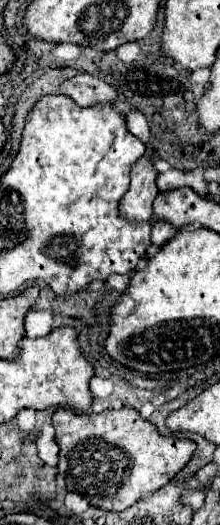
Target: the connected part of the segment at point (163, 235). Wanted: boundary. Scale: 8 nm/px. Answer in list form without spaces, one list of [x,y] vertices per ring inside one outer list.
[[[153,222],[153,232],[151,232],[151,242],[155,244],[155,246],[161,246],[161,244],[165,244],[173,234],[177,234],[179,232],[179,228],[175,228],[175,226],[171,226],[171,224],[167,224],[167,222]]]

